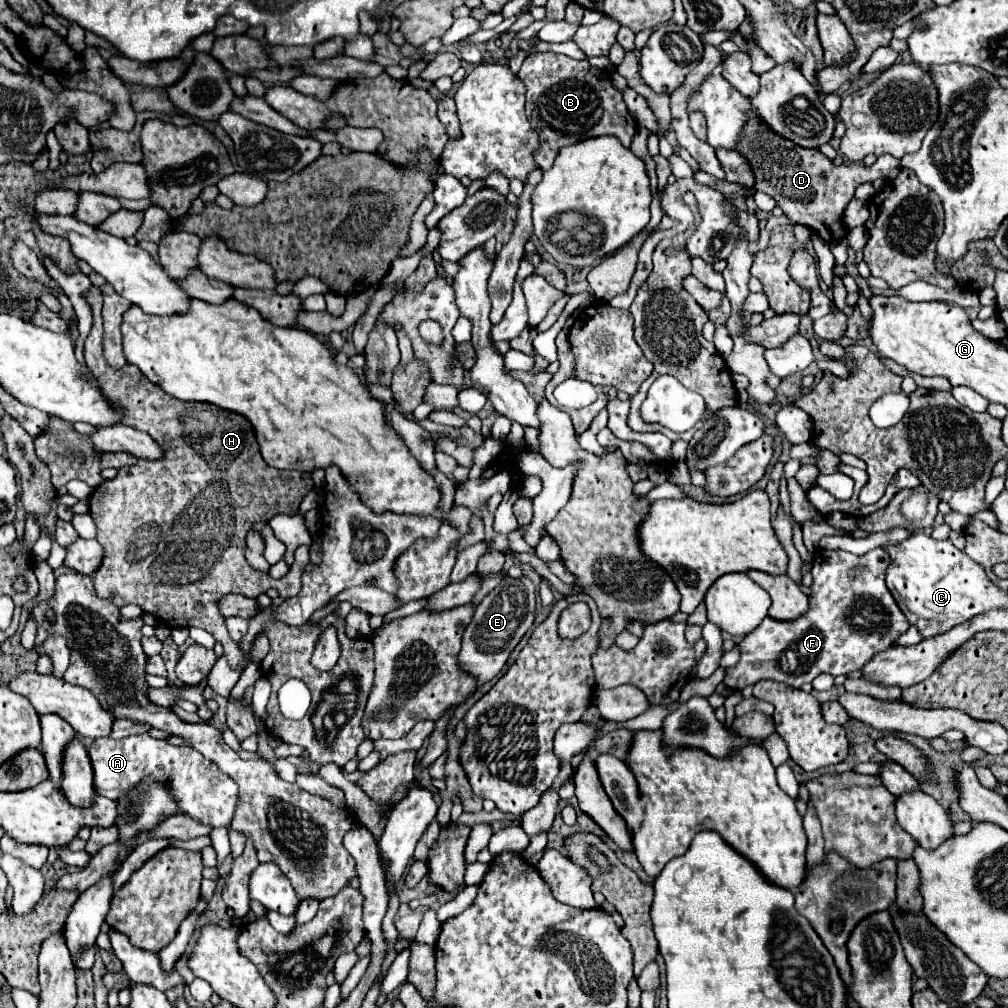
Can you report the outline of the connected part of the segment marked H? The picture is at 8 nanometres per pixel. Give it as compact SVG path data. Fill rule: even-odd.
M93 287L85 293L85 297L93 307L93 327L85 341L87 367L95 375L95 381L99 381L103 397L107 397L107 401L111 401L111 405L119 409L119 413L123 413L123 423L149 433L163 449L163 459L159 461L137 459L135 465L125 465L123 469L119 469L119 475L115 479L103 481L99 487L95 487L93 495L89 497L89 515L97 525L95 539L105 549L105 557L99 569L91 575L95 593L103 599L113 601L117 607L129 603L139 605L145 613L157 615L159 619L173 627L201 627L209 631L215 637L215 641L219 641L225 647L225 657L231 661L231 665L241 667L243 655L239 653L239 645L229 637L225 629L225 619L217 609L217 599L227 593L259 597L269 587L277 589L279 597L283 599L299 593L301 575L309 563L309 547L299 545L289 573L283 579L273 581L269 579L267 573L255 571L247 563L245 537L255 521L269 521L269 517L275 515L275 507L273 503L267 507L267 499L303 499L313 489L311 473L269 467L261 457L255 429L243 415L221 409L211 403L179 401L165 393L163 389L159 389L159 385L149 381L135 365L127 363L123 369L111 369L103 359L101 349L103 335L101 289Z

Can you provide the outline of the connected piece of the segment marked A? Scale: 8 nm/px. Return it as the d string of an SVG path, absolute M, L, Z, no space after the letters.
M147 733L119 741L103 737L91 743L89 757L95 771L95 789L103 797L127 797L127 793L131 793L141 781L155 779L175 799L179 811L187 817L195 817L201 825L229 827L233 821L235 805L239 803L239 787L231 777L221 773L215 763L185 745L169 745Z

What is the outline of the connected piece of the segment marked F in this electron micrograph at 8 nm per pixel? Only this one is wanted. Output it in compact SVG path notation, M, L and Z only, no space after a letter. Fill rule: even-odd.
M877 547L861 557L847 553L847 551L827 551L819 549L813 555L813 583L811 583L811 595L809 595L809 609L799 621L775 621L771 617L765 617L761 625L745 635L743 641L739 641L741 647L741 659L735 667L725 671L725 685L733 691L741 691L761 679L773 679L779 683L785 683L789 687L801 687L803 683L811 683L819 673L831 673L831 675L847 675L855 669L861 669L875 653L881 653L883 649L889 649L907 629L909 621L903 617L903 611L895 605L893 595L885 587L885 569L889 565L887 553ZM855 565L865 565L867 569L857 577L847 577L847 569Z

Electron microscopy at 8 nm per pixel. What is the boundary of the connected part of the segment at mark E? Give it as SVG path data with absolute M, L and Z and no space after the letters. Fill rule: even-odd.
M505 577L475 609L473 621L463 633L463 647L459 653L461 667L479 679L479 685L493 679L507 663L511 651L533 625L535 619L535 585L527 577Z

